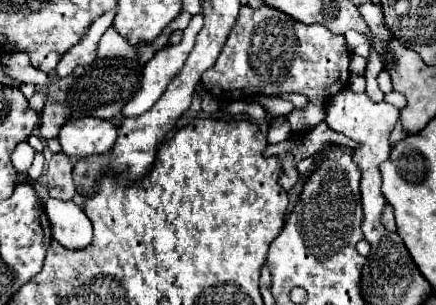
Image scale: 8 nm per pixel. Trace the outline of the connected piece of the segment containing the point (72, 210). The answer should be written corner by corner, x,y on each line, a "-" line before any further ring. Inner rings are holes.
49,199
45,203
45,215
51,223
51,233
57,243
67,249
83,249
93,239
93,227
81,207
73,201

